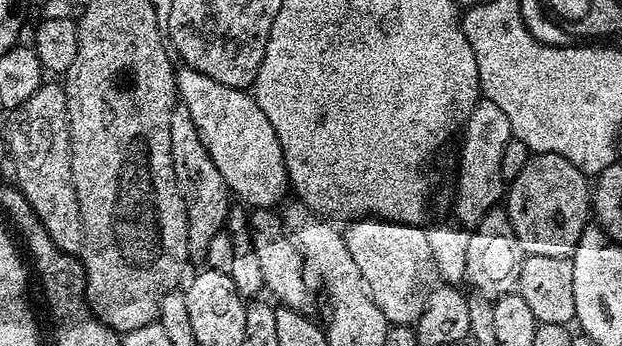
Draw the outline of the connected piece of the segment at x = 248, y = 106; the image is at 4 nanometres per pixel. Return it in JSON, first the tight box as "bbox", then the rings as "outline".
{"bbox":[176,66,291,209],"outline":[[[185,66],[177,69],[176,79],[178,100],[188,106],[188,114],[192,114],[192,122],[196,122],[196,130],[231,193],[251,209],[281,205],[291,187],[280,138],[276,138],[272,122],[268,122],[253,95],[241,88],[224,86],[216,78]]]}

